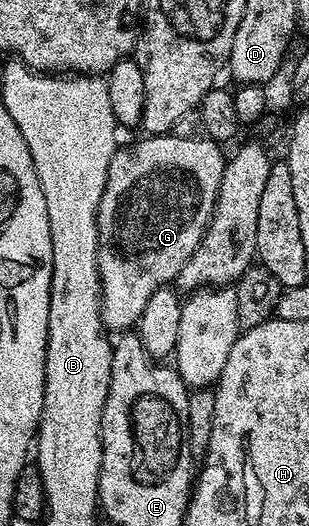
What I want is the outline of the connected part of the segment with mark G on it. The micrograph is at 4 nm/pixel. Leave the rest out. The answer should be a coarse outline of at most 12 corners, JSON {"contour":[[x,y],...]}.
{"contour":[[118,146],[97,210],[101,319],[136,328],[209,230],[227,159]]}

